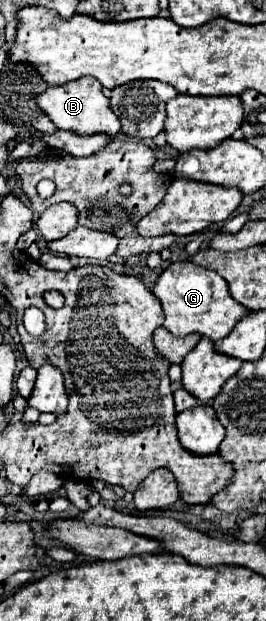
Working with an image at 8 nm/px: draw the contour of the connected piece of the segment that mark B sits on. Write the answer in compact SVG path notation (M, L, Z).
M84 76L70 84L48 88L36 98L36 106L54 122L58 130L70 130L82 136L90 136L90 134L116 136L120 132L120 122L116 114L112 114L108 98L102 94L102 84L92 76Z

